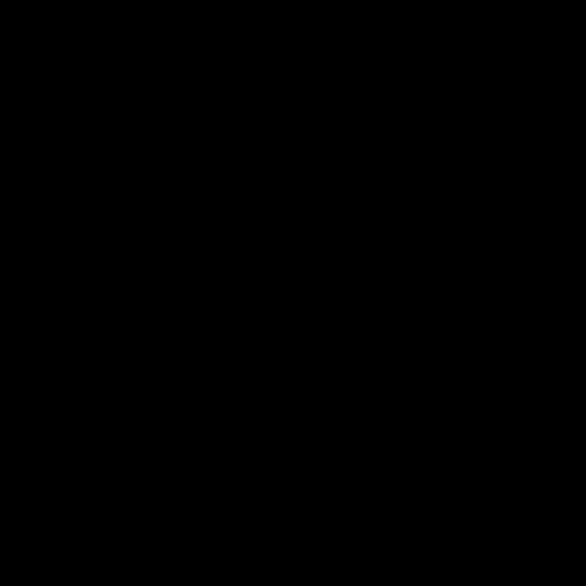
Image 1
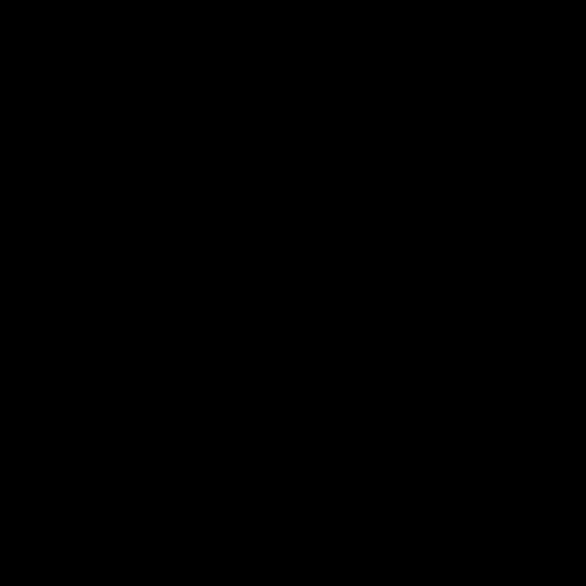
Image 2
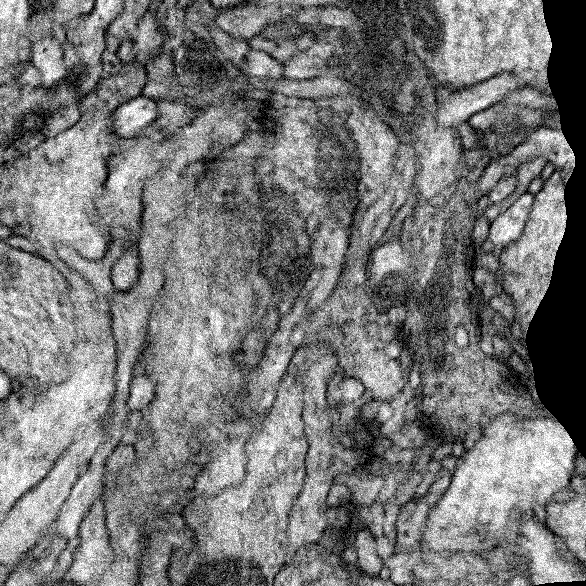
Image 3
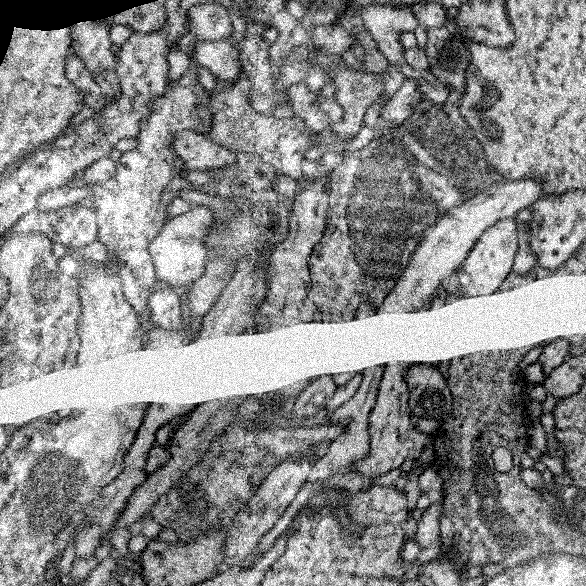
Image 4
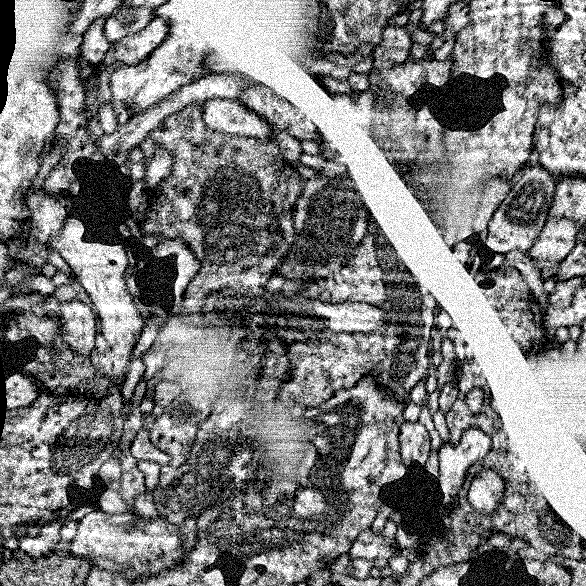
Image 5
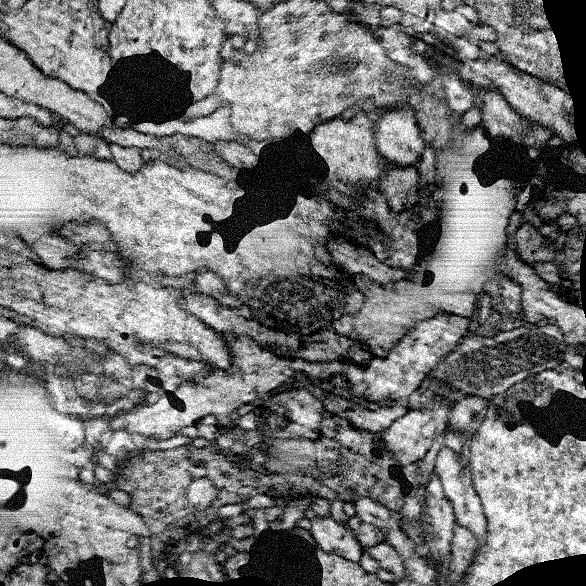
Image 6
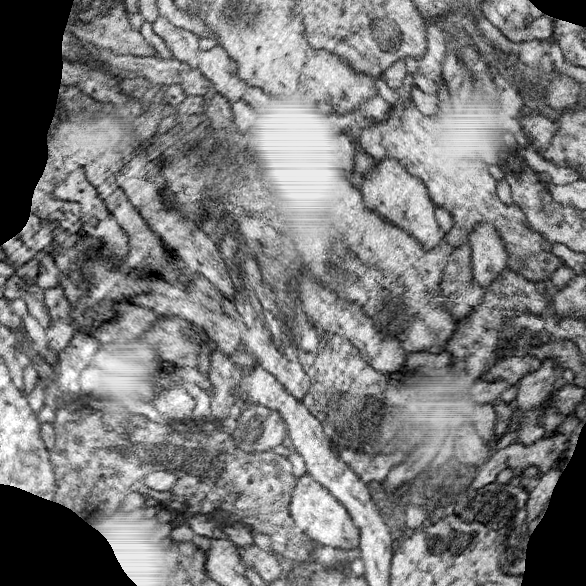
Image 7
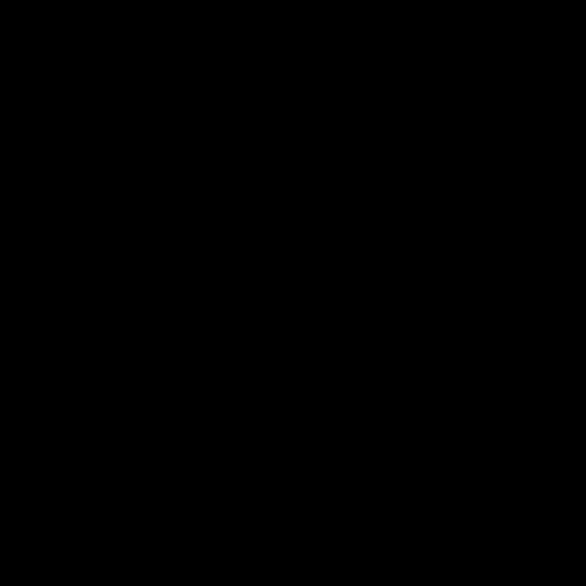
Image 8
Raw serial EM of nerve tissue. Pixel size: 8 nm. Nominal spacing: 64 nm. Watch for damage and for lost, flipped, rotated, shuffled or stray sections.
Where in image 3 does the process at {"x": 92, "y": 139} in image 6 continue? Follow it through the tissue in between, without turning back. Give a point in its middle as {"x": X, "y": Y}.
{"x": 135, "y": 432}

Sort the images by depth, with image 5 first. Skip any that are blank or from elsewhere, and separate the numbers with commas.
5, 4, 7, 3, 6

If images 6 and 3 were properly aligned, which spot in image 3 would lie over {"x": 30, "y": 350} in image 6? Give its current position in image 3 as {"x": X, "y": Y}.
{"x": 318, "y": 504}

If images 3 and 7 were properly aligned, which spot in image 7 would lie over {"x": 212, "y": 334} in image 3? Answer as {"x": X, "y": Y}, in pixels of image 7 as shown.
{"x": 255, "y": 221}

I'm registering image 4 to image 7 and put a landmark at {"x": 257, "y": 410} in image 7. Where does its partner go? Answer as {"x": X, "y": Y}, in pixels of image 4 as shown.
{"x": 415, "y": 401}

